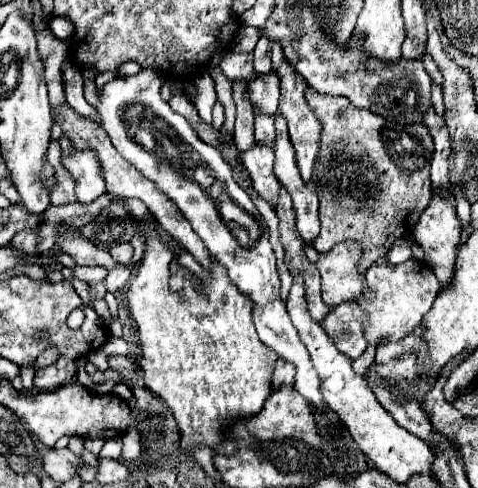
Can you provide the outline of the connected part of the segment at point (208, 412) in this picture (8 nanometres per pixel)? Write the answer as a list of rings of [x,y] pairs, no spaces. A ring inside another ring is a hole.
[[[151,217],[151,219],[141,219],[137,227],[139,227],[139,231],[141,231],[143,237],[145,237],[145,255],[143,255],[143,261],[139,263],[139,267],[137,267],[137,273],[135,273],[133,279],[129,281],[129,289],[127,289],[125,297],[127,297],[127,303],[129,303],[129,311],[131,311],[131,315],[133,315],[135,323],[137,323],[139,341],[141,341],[141,349],[143,349],[143,351],[141,351],[141,369],[143,369],[145,387],[149,387],[153,393],[157,393],[159,397],[163,397],[163,401],[167,403],[167,407],[173,411],[173,415],[175,415],[175,419],[177,419],[177,425],[179,425],[179,429],[181,429],[181,447],[183,447],[185,451],[193,451],[193,447],[195,447],[197,443],[205,443],[205,445],[209,445],[213,451],[221,451],[221,453],[225,453],[225,455],[231,455],[231,453],[235,451],[235,447],[233,447],[233,443],[227,443],[225,437],[223,437],[225,421],[233,421],[233,419],[239,419],[239,417],[249,417],[249,415],[255,415],[255,411],[261,411],[265,399],[267,399],[267,397],[271,395],[271,391],[273,391],[273,387],[271,387],[271,373],[273,373],[273,363],[277,361],[277,353],[275,353],[273,349],[265,347],[265,343],[261,343],[261,339],[259,339],[259,335],[257,335],[257,331],[255,331],[255,325],[253,325],[253,303],[251,303],[251,299],[249,299],[245,293],[241,293],[241,291],[231,283],[231,279],[227,277],[227,269],[221,267],[221,263],[215,263],[215,259],[213,259],[213,267],[209,269],[209,277],[207,277],[207,279],[199,279],[199,287],[193,287],[193,281],[187,279],[187,281],[183,283],[183,289],[181,289],[181,291],[171,291],[171,289],[169,289],[169,277],[171,277],[169,267],[171,267],[173,261],[179,259],[181,247],[171,249],[171,247],[167,247],[167,245],[161,241],[159,233],[155,231],[155,219],[153,219],[153,217]]]

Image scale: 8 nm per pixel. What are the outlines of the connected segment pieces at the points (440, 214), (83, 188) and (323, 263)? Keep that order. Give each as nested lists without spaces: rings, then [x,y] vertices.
[[[433,195],[429,207],[421,213],[417,225],[413,227],[413,237],[423,247],[425,263],[433,269],[433,273],[437,275],[437,279],[443,287],[445,287],[445,283],[449,283],[453,279],[455,259],[457,259],[457,251],[459,251],[459,235],[461,235],[461,223],[459,223],[457,211],[455,211],[455,197],[449,197],[445,201],[439,195]]]
[[[75,149],[71,155],[63,153],[63,167],[77,181],[75,195],[79,203],[91,203],[105,193],[105,179],[101,173],[101,163],[95,151],[79,151]]]
[[[357,241],[337,243],[329,253],[319,255],[317,269],[321,273],[321,293],[329,307],[343,301],[357,301],[363,289],[363,271],[357,267],[361,245]]]

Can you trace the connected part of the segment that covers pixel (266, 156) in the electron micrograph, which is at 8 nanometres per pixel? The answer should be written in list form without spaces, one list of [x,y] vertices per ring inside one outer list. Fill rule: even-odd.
[[[255,145],[241,153],[241,163],[249,171],[255,191],[265,197],[269,205],[275,205],[279,197],[279,181],[273,173],[273,149],[267,145]]]

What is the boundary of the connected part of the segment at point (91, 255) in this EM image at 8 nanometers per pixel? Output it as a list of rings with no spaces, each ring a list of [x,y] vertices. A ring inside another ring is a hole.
[[[63,231],[63,233],[59,233],[57,239],[55,239],[55,245],[63,253],[71,255],[77,265],[89,265],[89,267],[105,265],[107,269],[117,265],[117,263],[113,263],[111,255],[107,251],[101,251],[101,249],[93,247],[79,231]]]

